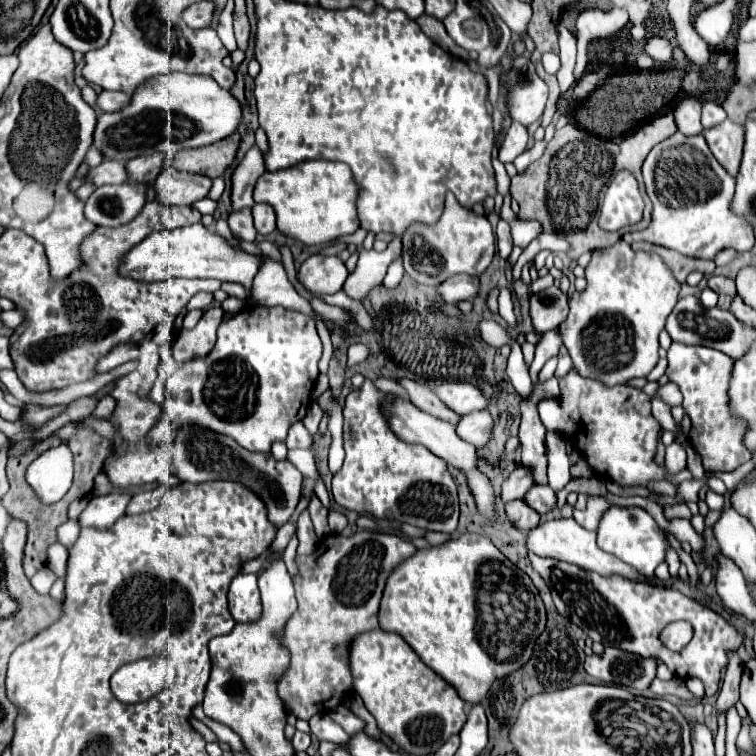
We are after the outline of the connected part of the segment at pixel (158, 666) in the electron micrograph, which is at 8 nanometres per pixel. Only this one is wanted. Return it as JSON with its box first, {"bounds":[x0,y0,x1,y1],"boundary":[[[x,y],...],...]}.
{"bounds":[110,657,174,703],"boundary":[[[166,657],[144,658],[120,667],[112,675],[110,687],[122,703],[140,703],[169,687],[174,671]]]}

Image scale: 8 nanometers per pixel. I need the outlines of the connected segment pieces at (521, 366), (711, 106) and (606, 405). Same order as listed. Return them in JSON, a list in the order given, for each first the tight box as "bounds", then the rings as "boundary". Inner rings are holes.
[{"bounds":[508,343,532,399],"boundary":[[[512,343],[512,353],[508,359],[508,377],[522,399],[528,399],[532,395],[532,381],[530,381],[528,367],[522,359],[522,349],[518,343]]]},{"bounds":[702,103,726,129],"boundary":[[[704,103],[702,105],[702,127],[710,129],[726,119],[726,111],[718,103]]]},{"bounds":[538,369,666,487],"boundary":[[[576,369],[558,381],[562,395],[538,405],[540,421],[548,431],[560,431],[586,457],[598,477],[644,487],[650,479],[664,479],[666,471],[654,463],[660,425],[650,413],[650,397],[644,391],[628,385],[606,387],[600,381],[584,379]]]}]

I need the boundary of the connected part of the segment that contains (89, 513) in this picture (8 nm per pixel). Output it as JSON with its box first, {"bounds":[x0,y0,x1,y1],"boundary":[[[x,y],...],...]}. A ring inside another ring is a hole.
{"bounds":[78,495,130,529],"boundary":[[[98,495],[92,497],[88,507],[82,511],[78,523],[80,527],[94,527],[94,529],[108,529],[116,523],[120,515],[124,515],[130,497],[126,495]]]}

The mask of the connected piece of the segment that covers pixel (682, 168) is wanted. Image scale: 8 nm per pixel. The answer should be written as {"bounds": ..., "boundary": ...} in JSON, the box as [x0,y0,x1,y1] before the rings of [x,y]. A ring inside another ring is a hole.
{"bounds":[622,133,754,259],"boundary":[[[674,133],[672,137],[656,145],[644,165],[642,177],[652,201],[652,221],[646,229],[636,233],[626,233],[622,239],[628,243],[648,241],[662,245],[674,251],[680,251],[688,257],[714,259],[724,249],[748,251],[754,245],[752,227],[738,215],[730,211],[730,201],[734,195],[734,179],[710,153],[706,139],[702,135],[682,135]],[[714,173],[716,183],[710,181]],[[656,177],[664,177],[664,203],[658,197]]]}

